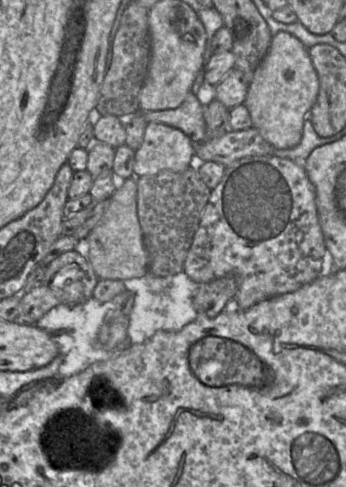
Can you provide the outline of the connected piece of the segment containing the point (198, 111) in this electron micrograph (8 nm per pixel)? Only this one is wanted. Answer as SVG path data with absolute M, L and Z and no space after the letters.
M191 91L176 109L140 112L147 123L155 122L172 126L184 132L194 144L206 140L204 107Z

